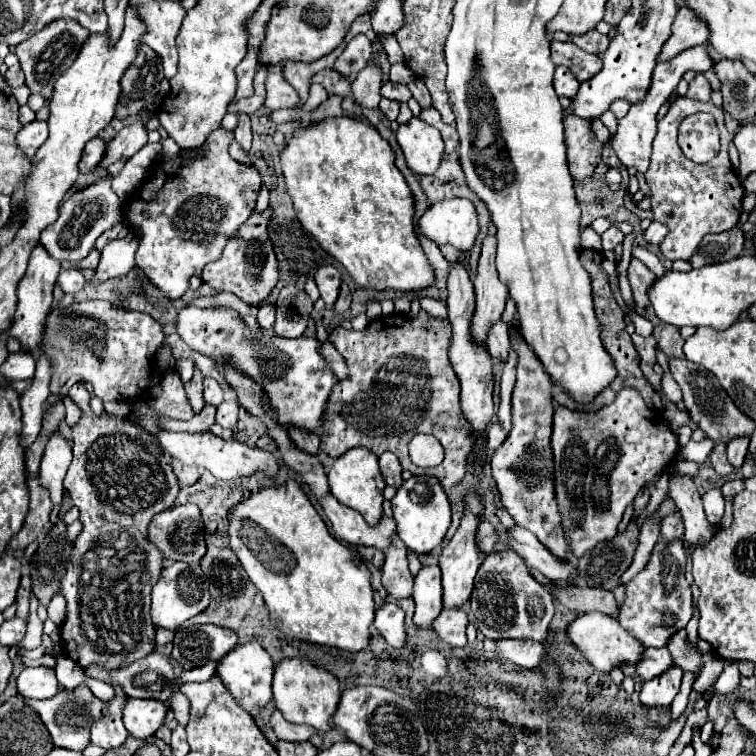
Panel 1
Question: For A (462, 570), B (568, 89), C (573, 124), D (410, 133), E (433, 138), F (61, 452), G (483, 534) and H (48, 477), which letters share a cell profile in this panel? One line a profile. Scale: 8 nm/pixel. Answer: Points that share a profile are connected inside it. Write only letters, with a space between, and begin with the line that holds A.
A
B
C
D E
F H
G

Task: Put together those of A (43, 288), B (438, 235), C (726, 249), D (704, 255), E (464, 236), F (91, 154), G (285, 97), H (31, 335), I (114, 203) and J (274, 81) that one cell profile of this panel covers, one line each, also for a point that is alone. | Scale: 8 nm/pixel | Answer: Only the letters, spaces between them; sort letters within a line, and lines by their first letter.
A H
B E
C D
F
G J
I

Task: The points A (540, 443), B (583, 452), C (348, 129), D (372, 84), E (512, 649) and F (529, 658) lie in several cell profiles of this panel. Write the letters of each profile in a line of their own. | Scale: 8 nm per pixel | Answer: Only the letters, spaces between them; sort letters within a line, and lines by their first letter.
A
B
C
D
E F

